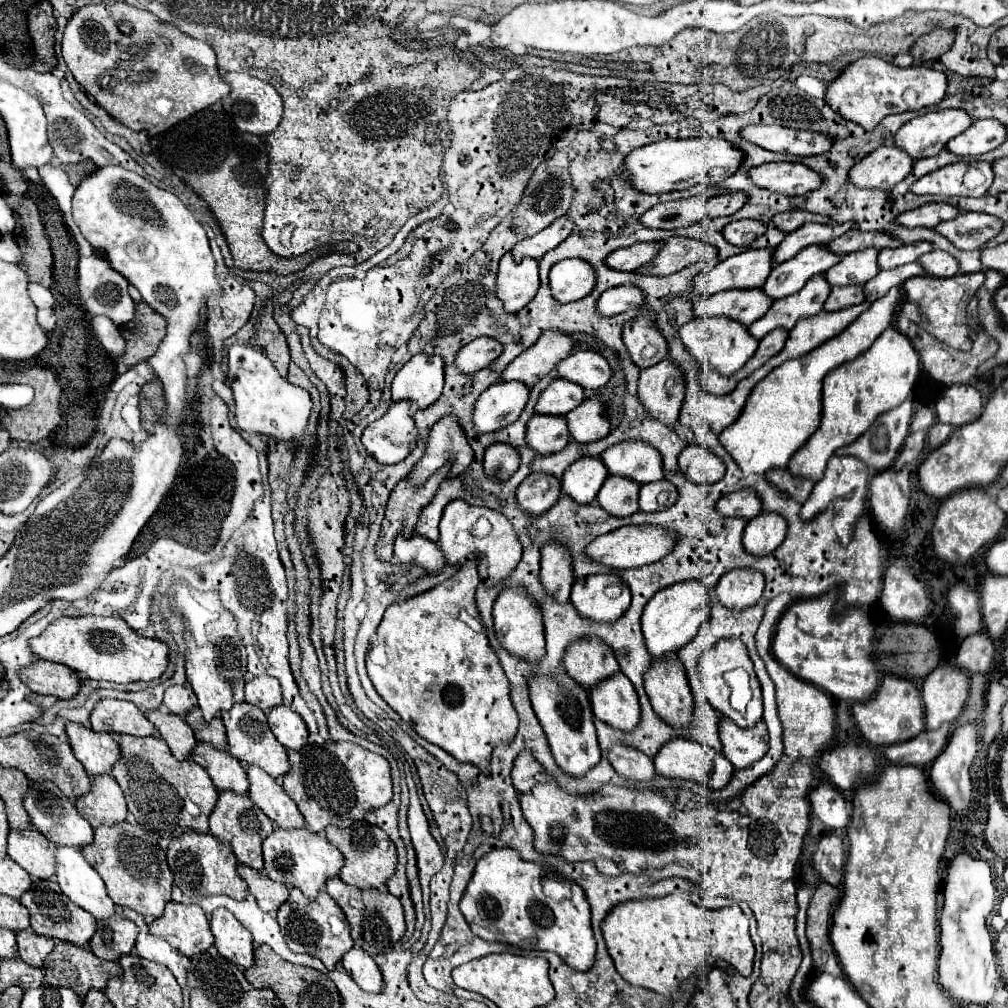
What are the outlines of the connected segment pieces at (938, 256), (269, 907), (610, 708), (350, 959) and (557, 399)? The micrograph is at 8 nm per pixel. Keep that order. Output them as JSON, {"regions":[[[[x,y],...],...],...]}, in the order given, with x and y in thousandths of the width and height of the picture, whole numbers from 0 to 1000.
{"regions":[[[[924,248],[922,252],[912,256],[912,262],[918,266],[918,270],[922,274],[930,274],[930,276],[941,276],[951,272],[951,264],[949,258],[943,252],[938,252],[936,248]]],[[[241,857],[235,859],[235,865],[237,865],[237,869],[245,875],[247,885],[255,891],[255,897],[259,899],[259,903],[271,907],[271,905],[275,905],[275,903],[279,901],[279,897],[287,891],[285,879],[267,873],[267,871],[261,869],[259,865],[247,863],[247,861],[241,859]]],[[[612,667],[612,673],[604,673],[604,677],[596,677],[584,690],[590,712],[620,726],[634,718],[632,687],[618,667]]],[[[348,940],[340,948],[340,960],[344,966],[358,978],[362,984],[378,984],[380,982],[380,968],[372,956],[372,952],[356,940]]],[[[551,375],[537,391],[531,409],[533,411],[547,411],[547,413],[561,413],[568,405],[572,405],[580,397],[580,387],[564,377]]]]}

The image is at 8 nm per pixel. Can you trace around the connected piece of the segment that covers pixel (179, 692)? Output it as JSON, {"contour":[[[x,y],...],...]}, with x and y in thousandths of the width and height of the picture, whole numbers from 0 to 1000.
{"contour":[[[184,679],[184,681],[170,681],[170,683],[164,685],[162,698],[164,698],[164,702],[170,708],[182,712],[195,698],[195,692],[193,692],[193,687],[189,685],[188,679]]]}

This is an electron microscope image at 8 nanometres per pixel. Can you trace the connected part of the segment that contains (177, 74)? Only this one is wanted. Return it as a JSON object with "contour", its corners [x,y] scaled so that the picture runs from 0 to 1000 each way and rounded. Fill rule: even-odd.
{"contour":[[[124,2],[90,4],[76,10],[64,26],[63,58],[72,77],[98,105],[130,129],[148,129],[148,135],[168,129],[168,125],[207,107],[227,93],[227,83],[219,79],[213,52],[205,42],[193,40],[178,28],[156,20],[150,12]]]}

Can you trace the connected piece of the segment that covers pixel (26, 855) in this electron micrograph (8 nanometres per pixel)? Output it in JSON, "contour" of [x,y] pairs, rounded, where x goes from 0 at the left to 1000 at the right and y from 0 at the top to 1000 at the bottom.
{"contour":[[[11,823],[9,827],[9,851],[21,857],[37,873],[55,871],[55,845],[57,837],[49,835],[37,823]]]}

